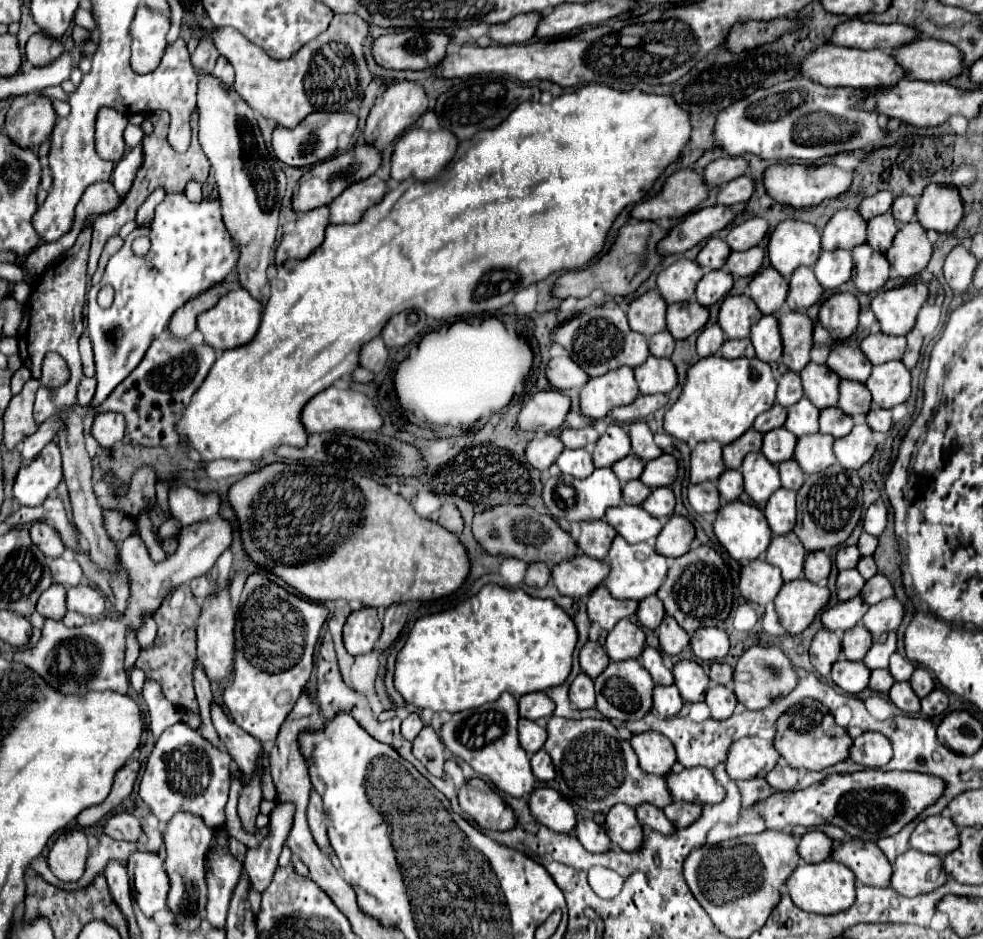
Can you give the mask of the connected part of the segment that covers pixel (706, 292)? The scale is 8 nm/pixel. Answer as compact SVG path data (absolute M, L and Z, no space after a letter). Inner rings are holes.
M717 269L717 271L705 273L703 279L697 283L697 301L705 307L719 303L733 289L733 281L735 279L727 269L725 271Z

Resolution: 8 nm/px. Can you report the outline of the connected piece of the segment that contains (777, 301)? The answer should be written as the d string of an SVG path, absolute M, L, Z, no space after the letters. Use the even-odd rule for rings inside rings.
M767 267L757 273L749 285L749 295L759 305L763 315L777 313L787 299L787 291L789 281L781 277L773 267Z

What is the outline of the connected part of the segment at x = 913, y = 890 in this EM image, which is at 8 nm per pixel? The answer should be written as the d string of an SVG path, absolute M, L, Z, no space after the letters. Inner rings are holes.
M909 849L893 863L891 887L905 897L917 897L935 891L947 877L941 857Z

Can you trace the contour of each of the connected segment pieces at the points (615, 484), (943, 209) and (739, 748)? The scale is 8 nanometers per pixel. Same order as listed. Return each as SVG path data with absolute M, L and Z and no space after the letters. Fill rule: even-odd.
M595 469L593 475L589 475L587 479L559 479L553 483L553 479L549 479L545 483L545 491L543 491L543 499L545 499L545 505L549 509L549 513L555 517L555 519L567 519L567 521L593 521L593 519L603 519L605 517L605 511L609 507L617 507L623 503L623 497L621 497L621 481L617 479L617 475L613 473L613 469ZM557 485L569 485L573 489L573 499L571 501L565 501L561 499L559 491L557 491Z
M929 185L917 205L917 221L937 233L953 233L963 217L963 199L951 185Z
M745 737L731 745L727 757L727 773L731 779L753 779L765 777L775 763L779 763L781 755L775 751L773 741L765 741L759 737Z

